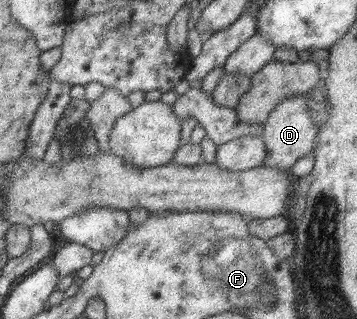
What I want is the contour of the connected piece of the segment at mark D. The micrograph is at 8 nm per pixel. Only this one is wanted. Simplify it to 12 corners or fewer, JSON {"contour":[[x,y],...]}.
{"contour":[[308,93],[272,108],[260,134],[262,160],[281,172],[312,152],[318,129]]}

